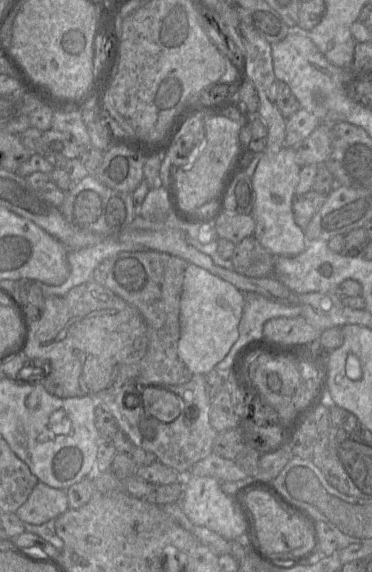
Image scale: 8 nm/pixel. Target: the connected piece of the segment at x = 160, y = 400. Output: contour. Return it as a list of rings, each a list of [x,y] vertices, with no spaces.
[[[143,388],[143,407],[153,417],[169,423],[174,421],[182,411],[182,401],[173,391]]]

